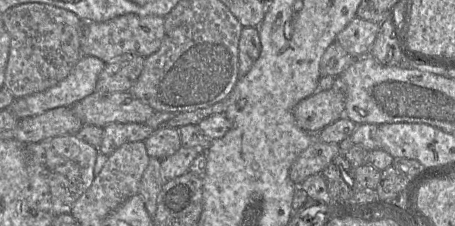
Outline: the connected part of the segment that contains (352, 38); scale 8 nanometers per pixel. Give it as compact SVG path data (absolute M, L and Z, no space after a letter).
M356 16L338 33L336 41L355 58L361 58L369 55L370 47L376 39L379 27L378 23Z

